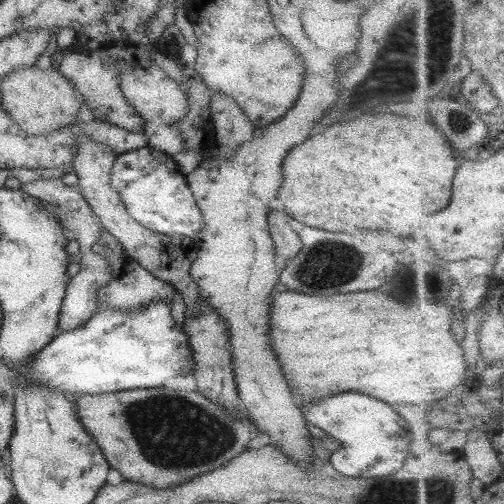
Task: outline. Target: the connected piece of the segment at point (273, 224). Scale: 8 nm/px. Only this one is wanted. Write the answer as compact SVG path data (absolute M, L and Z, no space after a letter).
M269 210L266 216L268 231L274 244L274 253L279 264L295 256L302 247L302 237L299 232L291 229L287 223L288 214L284 210Z

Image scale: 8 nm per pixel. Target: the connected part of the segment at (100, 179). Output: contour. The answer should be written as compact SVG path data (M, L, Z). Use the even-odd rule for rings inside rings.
M80 138L72 162L72 172L76 174L76 184L79 186L80 194L90 206L99 226L103 227L143 270L146 270L151 276L171 284L182 295L182 301L185 305L184 314L192 316L192 314L196 314L196 310L198 310L196 304L201 298L197 285L190 275L191 253L184 251L181 246L173 246L169 241L169 236L153 232L129 216L121 197L110 185L109 172L115 157L108 146L94 140Z

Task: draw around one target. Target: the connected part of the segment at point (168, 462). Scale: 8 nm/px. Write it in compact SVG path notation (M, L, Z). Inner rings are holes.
M159 386L153 389L133 389L97 395L76 393L70 399L75 404L77 420L84 426L87 434L93 437L93 442L108 465L117 470L123 480L152 486L155 489L177 486L181 482L187 482L223 466L231 458L236 458L254 445L259 436L259 432L249 422L248 414L227 413L221 406L207 401L196 391L168 390Z

